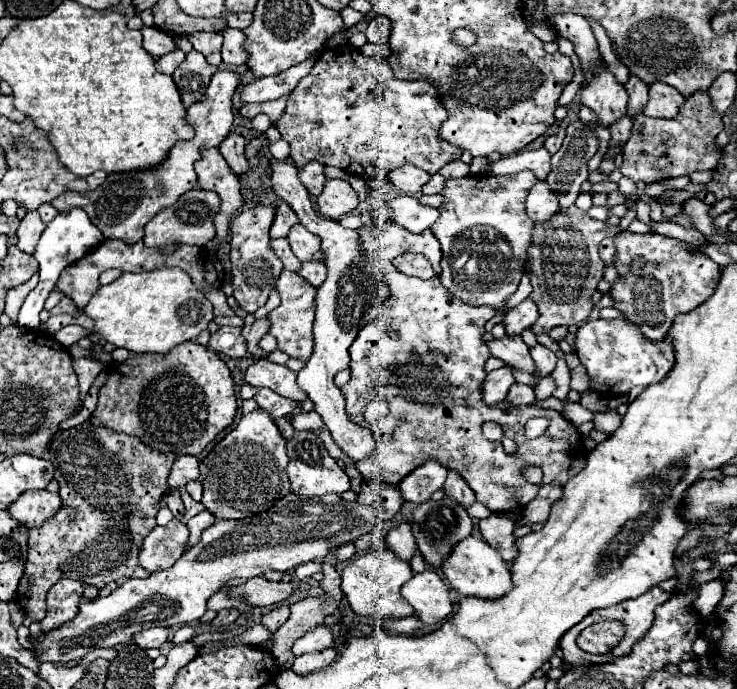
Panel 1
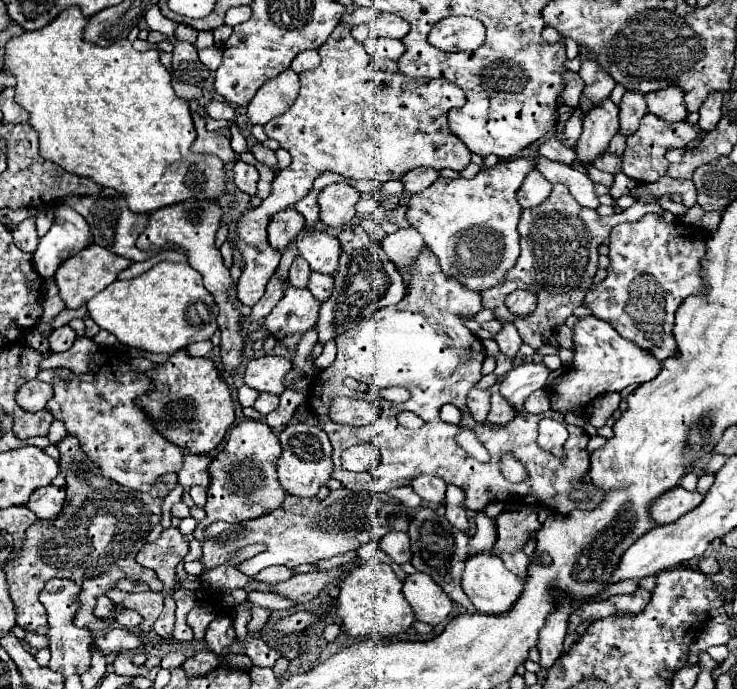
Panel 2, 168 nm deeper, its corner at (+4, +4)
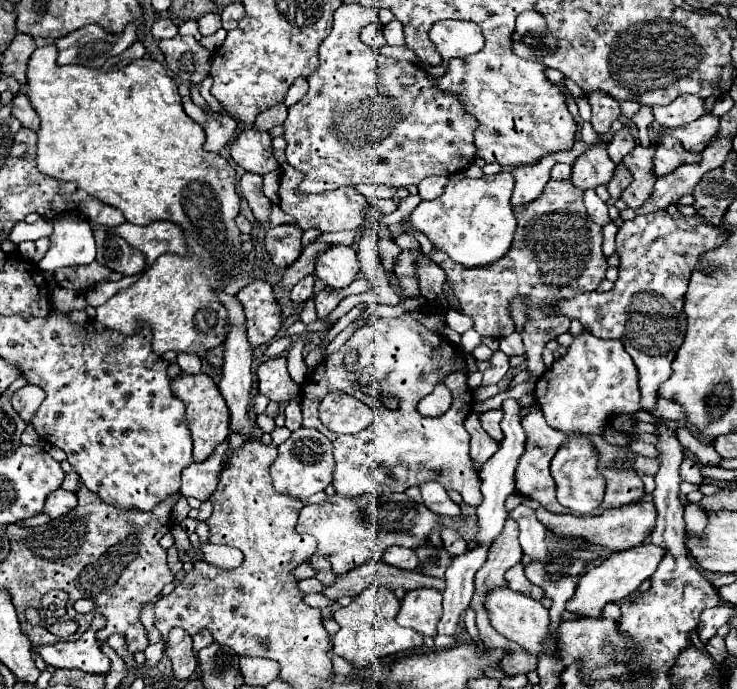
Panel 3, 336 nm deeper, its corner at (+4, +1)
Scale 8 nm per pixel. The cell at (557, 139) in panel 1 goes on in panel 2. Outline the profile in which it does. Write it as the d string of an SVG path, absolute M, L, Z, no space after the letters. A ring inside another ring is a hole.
M550 136L548 140L544 140L538 148L538 154L542 154L544 158L550 158L552 162L560 162L560 164L572 164L574 162L574 150L562 146L560 142L554 140L554 136Z

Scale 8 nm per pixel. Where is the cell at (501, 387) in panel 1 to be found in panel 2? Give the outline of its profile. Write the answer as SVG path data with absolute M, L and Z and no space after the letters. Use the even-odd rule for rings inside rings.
M472 388L468 394L468 402L466 402L472 418L482 424L486 422L488 410L490 410L490 390L480 390L480 388Z

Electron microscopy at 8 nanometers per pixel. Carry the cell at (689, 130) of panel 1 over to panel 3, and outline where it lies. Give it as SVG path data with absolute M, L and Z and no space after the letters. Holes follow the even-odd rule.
M660 133L660 139L656 143L656 155L654 155L654 169L652 173L656 177L672 173L676 165L682 163L696 163L700 161L700 155L694 155L682 147L682 143L668 133Z

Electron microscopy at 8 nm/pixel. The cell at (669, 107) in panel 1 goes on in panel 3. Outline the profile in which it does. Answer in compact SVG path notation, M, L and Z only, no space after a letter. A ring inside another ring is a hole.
M680 95L670 105L654 105L652 111L654 111L654 121L670 129L688 125L706 113L704 101L696 95Z

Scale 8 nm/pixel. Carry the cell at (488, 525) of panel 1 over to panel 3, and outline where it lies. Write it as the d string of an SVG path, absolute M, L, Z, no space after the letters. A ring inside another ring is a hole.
M518 563L514 565L512 569L506 571L506 581L508 585L514 589L514 591L520 591L520 593L526 593L530 597L536 597L536 599L542 599L544 597L544 591L536 585L532 585L526 577L524 577L524 565Z

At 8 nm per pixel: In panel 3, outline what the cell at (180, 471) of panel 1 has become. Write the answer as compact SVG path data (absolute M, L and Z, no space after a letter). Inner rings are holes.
M228 441L220 443L218 449L202 463L190 463L182 473L182 487L180 495L184 497L196 497L200 501L208 499L220 479L224 457L228 453Z

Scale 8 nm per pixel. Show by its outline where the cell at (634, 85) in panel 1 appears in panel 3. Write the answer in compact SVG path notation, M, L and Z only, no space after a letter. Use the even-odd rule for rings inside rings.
M624 125L620 131L612 135L612 141L608 143L608 155L614 163L620 163L624 155L628 155L636 147L636 141L630 135L630 125Z

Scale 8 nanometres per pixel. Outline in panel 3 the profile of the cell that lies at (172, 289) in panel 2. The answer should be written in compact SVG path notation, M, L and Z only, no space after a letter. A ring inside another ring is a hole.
M44 45L44 47L38 47L30 61L28 61L28 69L26 69L26 85L28 85L28 91L26 91L26 97L30 99L34 111L38 113L40 117L40 129L36 131L38 133L38 145L36 145L36 161L38 161L38 169L46 175L52 175L56 179L62 179L62 181L74 181L78 183L80 189L84 189L86 193L90 193L92 197L98 197L100 201L120 209L126 217L128 223L136 223L136 225L148 225L152 223L154 219L166 219L166 221L172 221L176 225L180 225L186 233L186 241L192 249L192 257L178 257L178 255L172 255L172 253L166 253L162 257L158 257L154 261L154 265L142 275L142 279L138 279L132 287L128 289L122 289L118 291L110 301L106 301L104 305L96 307L96 321L102 323L104 327L108 329L114 329L126 337L130 335L136 335L144 325L150 325L152 329L152 351L162 355L166 351L194 351L194 353L200 353L204 349L214 349L218 345L222 345L224 341L224 333L228 331L228 321L226 321L226 313L224 313L224 307L220 305L220 301L216 301L214 297L214 289L242 289L244 285L248 285L250 281L250 271L252 267L248 265L246 257L240 253L240 231L234 223L234 217L238 215L240 211L240 197L236 193L236 171L232 169L232 165L218 153L206 153L202 149L204 145L204 129L192 121L184 109L182 109L182 99L178 95L178 87L176 83L168 77L166 69L162 63L150 59L150 57L142 57L142 59L134 59L130 61L128 65L124 67L110 67L108 71L102 71L102 69L92 69L92 67L86 67L86 65L58 65L56 63L56 57L58 57L58 47L56 45Z

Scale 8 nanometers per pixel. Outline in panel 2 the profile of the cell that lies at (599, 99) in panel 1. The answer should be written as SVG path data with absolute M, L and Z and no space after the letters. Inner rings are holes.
M612 100L594 106L586 114L582 126L584 132L576 142L574 162L578 162L582 168L588 168L608 150L612 136L618 132L618 106Z

